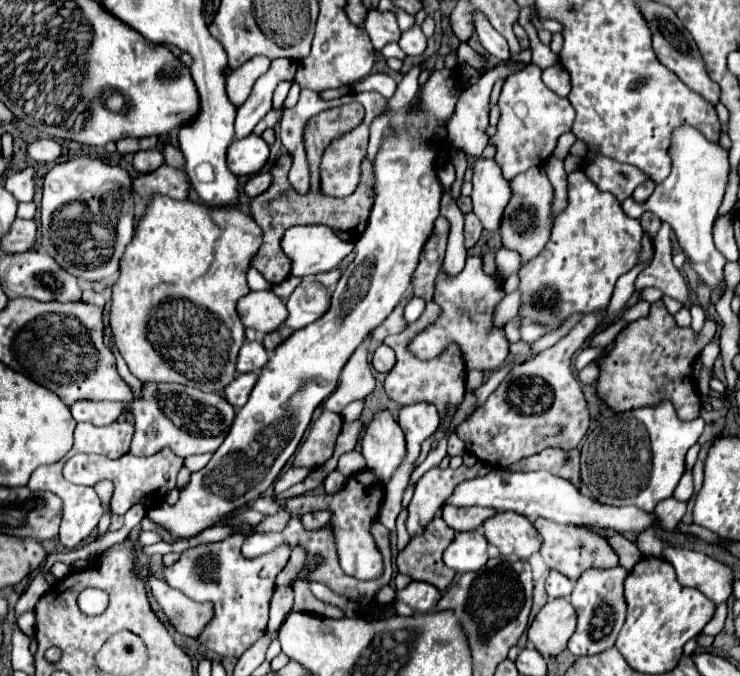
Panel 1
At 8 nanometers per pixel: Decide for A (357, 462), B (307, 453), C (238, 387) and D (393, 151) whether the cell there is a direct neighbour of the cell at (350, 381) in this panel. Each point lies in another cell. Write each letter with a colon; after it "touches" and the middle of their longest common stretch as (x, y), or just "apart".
A: apart
B: touches (331, 411)
C: apart
D: touches (340, 372)

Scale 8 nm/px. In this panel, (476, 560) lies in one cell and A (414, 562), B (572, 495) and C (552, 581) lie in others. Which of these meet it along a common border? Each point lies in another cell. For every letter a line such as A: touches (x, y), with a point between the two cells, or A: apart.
A: touches (444, 551)
B: apart
C: apart

